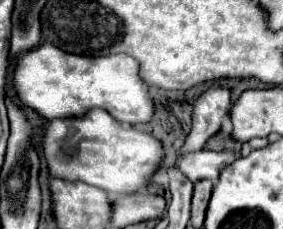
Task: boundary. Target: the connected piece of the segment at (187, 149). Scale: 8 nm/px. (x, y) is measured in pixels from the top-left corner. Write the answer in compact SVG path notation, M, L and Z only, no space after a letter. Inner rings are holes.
M225 87L207 89L193 107L193 127L185 139L185 145L177 151L177 155L193 153L205 147L205 143L221 129L227 113L229 113L231 93Z

